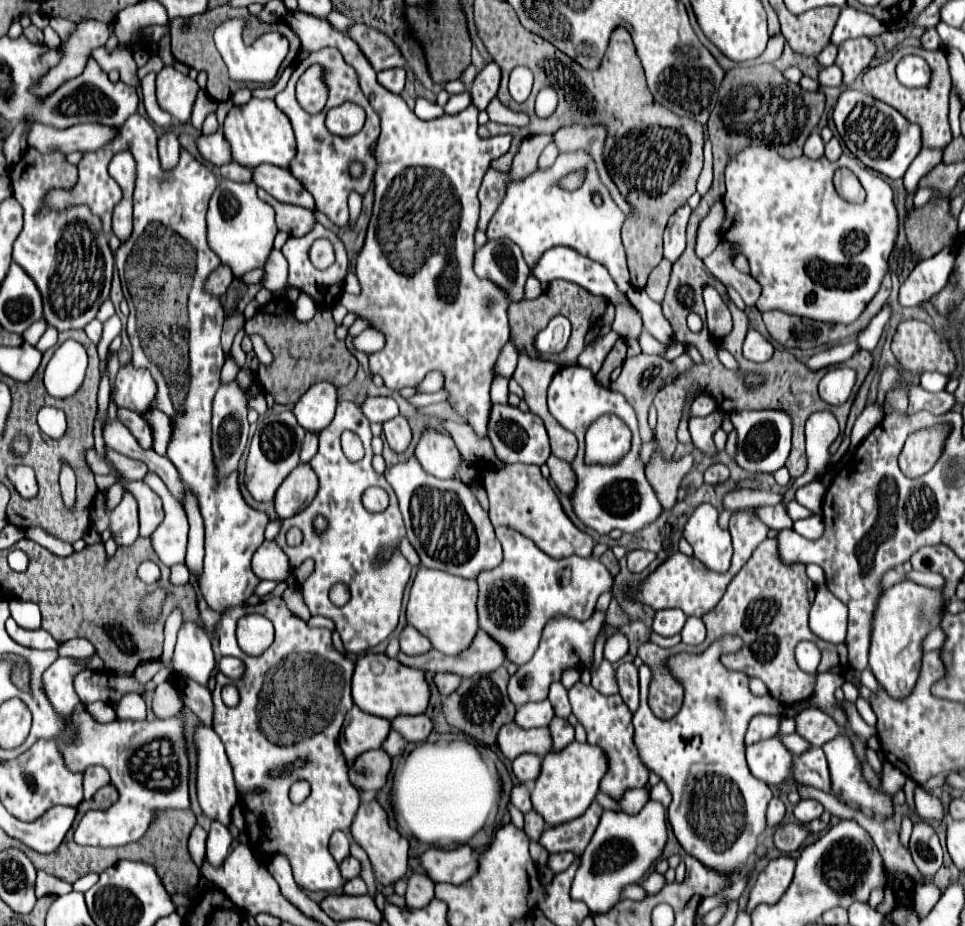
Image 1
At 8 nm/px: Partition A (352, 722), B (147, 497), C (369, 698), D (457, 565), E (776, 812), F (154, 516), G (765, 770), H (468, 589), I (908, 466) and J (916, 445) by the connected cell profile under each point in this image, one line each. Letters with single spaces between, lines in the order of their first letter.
A
B F
C
D
E
G
H
I J

